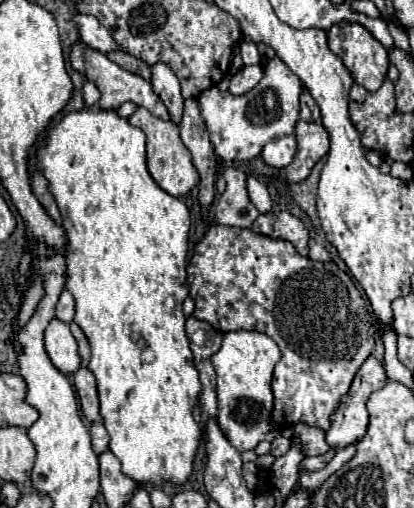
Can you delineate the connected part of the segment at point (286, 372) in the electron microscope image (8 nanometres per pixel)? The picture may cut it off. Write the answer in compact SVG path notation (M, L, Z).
M212 224L208 228L208 232L204 234L204 238L196 244L194 248L194 256L188 264L188 290L190 296L196 302L194 308L194 316L198 320L204 320L208 324L212 324L218 332L230 332L230 330L258 330L268 334L282 350L282 358L278 360L276 368L274 368L274 376L272 376L272 392L274 392L274 412L272 412L272 420L276 428L286 428L288 424L298 424L298 422L306 422L306 424L314 424L320 426L322 430L326 430L330 426L330 414L334 412L334 408L340 404L340 398L348 392L352 378L356 376L358 368L362 366L362 362L370 356L372 348L374 348L374 326L372 326L372 316L366 308L366 302L362 298L362 294L358 292L358 288L354 286L352 278L342 272L334 262L316 262L312 258L304 258L296 252L296 248L286 242L286 240L274 240L262 234L256 234L252 230L242 230L242 228L232 228L232 226L222 226L222 224Z

